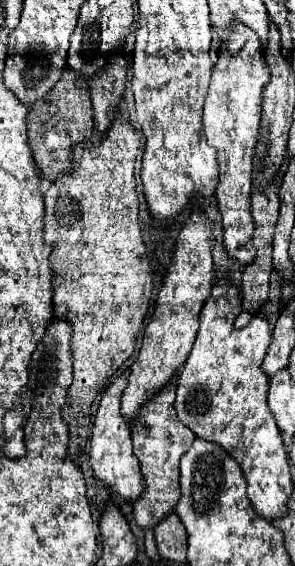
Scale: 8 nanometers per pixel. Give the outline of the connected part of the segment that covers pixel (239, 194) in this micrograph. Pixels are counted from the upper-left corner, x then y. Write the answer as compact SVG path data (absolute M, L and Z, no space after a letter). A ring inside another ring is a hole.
M246 25L234 29L234 37L218 49L218 61L212 71L212 81L204 105L204 133L208 145L216 149L218 161L218 185L216 199L222 213L224 225L224 245L232 257L248 265L254 261L256 249L252 245L254 219L250 215L250 191L252 191L252 159L254 145L258 143L258 129L262 117L262 93L268 83L268 69L264 53L258 53L258 35L250 33Z

